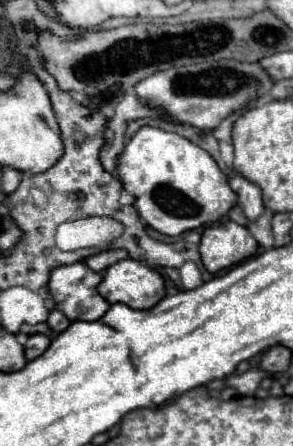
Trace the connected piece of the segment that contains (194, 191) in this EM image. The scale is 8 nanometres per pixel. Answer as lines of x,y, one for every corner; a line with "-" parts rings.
142,126
124,146
116,160
116,172
118,180
122,182
124,190
134,196
134,208
138,210
138,216
156,232
168,234
168,236
180,236
186,230
196,230
206,224
212,224
220,220
234,204
236,194
228,186
228,178
222,174
214,158
202,150
200,146
192,144
188,138
166,132
152,126

